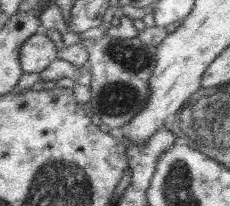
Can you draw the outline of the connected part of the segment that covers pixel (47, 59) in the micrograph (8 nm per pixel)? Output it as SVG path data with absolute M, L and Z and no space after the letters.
M35 33L21 46L19 56L23 72L41 72L58 58L56 42L44 33Z

